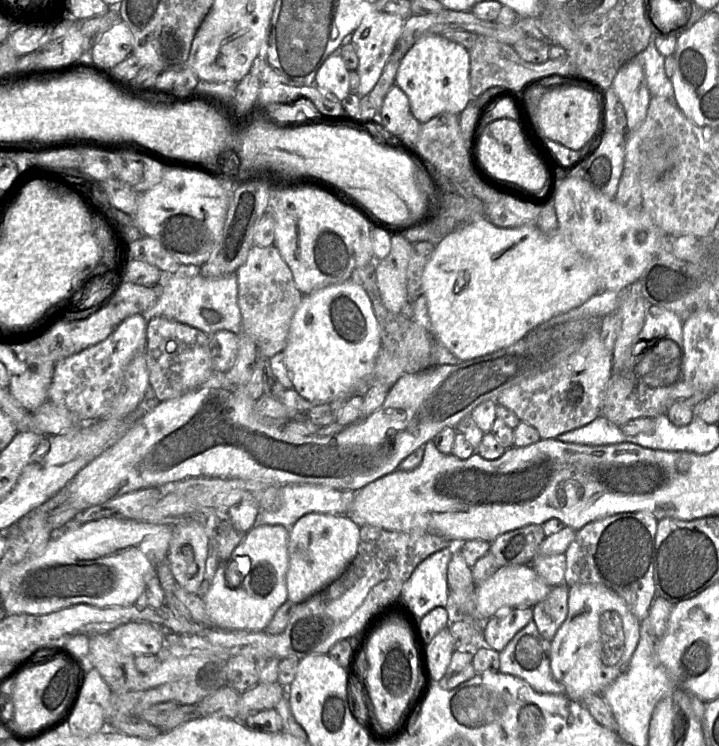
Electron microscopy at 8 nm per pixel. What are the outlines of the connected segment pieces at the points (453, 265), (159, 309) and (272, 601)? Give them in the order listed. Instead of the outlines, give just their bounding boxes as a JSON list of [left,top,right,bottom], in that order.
[[422,213,600,362],[141,265,243,335],[202,525,289,632]]

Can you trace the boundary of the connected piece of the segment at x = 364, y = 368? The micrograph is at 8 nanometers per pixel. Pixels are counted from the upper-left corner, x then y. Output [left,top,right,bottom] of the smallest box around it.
[282,280,381,404]

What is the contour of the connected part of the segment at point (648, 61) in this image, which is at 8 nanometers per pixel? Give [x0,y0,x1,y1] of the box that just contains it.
[638,31,674,101]

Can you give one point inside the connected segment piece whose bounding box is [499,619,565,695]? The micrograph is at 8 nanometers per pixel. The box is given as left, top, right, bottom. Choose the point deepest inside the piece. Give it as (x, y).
(527, 656)

